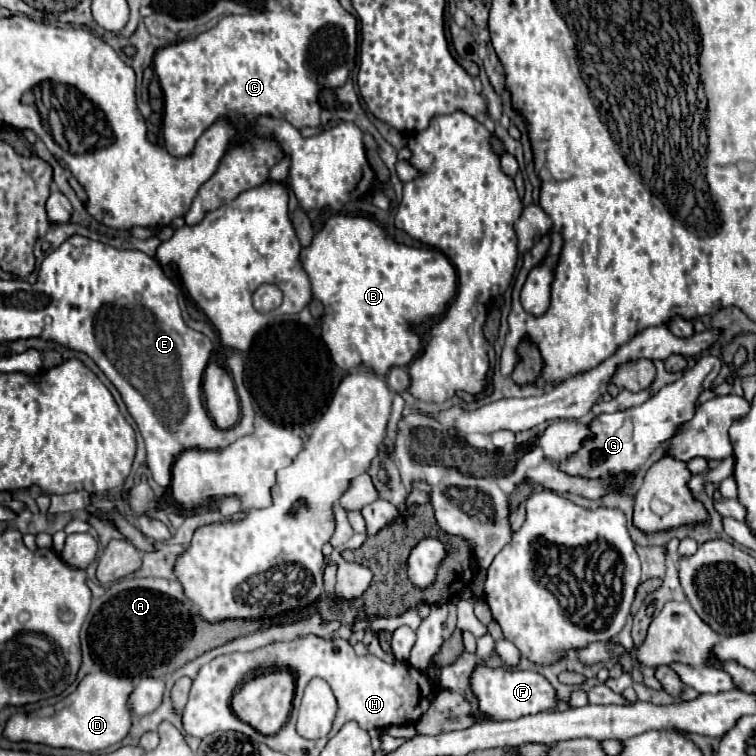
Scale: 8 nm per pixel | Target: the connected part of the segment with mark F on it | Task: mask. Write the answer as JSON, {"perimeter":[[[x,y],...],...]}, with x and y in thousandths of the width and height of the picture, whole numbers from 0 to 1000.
{"perimeter":[[[631,877],[623,888],[623,917],[631,927],[631,940],[626,943],[628,954],[679,954],[694,946],[708,943],[731,943],[737,940],[737,917],[731,906],[710,888],[689,888],[684,882],[647,882],[642,877]]]}

